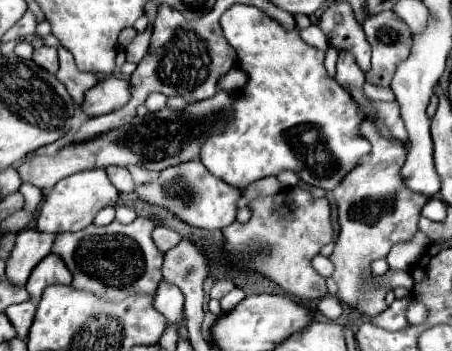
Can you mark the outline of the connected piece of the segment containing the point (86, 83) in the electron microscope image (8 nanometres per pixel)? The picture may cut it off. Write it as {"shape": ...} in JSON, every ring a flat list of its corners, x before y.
{"shape":[[58,47,58,57,60,57,60,69,56,73,56,77,64,83,64,87,68,89,68,93,72,95,72,99,76,103,82,103,82,95,86,89,94,87,98,83,98,77,92,73,84,73,74,65,74,59,70,55,68,49]]}

